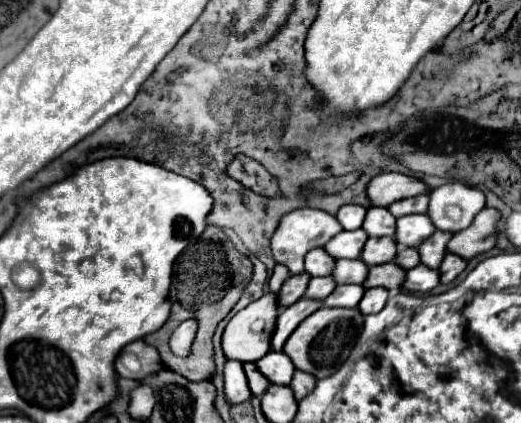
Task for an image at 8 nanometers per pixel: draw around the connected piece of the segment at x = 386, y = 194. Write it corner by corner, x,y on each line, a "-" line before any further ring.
380,174
368,182
366,194
372,206
388,208
392,202
412,198
428,192
428,186
414,176
406,174

